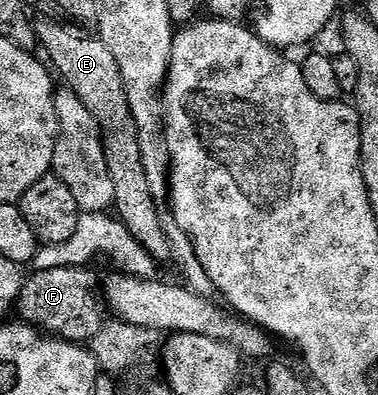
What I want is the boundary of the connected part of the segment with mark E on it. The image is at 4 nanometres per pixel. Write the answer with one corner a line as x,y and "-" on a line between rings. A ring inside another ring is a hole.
42,18
42,21
39,19
35,23
34,33
38,35
41,51
46,51
45,59
52,65
53,71
57,73
60,80
60,75
62,75
62,80
66,83
63,85
69,91
74,92
76,98
80,98
80,102
84,102
84,106
88,106
88,114
92,114
92,118
96,118
96,126
102,131
104,162
108,162
108,175
112,177
112,194
114,195
112,208
118,220
124,222
124,226
128,226
132,238
136,238
136,242
140,242
140,246
144,246
144,250
148,250
148,254
152,254
154,260
169,261
171,255
168,234
163,219
158,214
157,201
152,198
148,180
144,175
144,164
140,158
140,144
136,134
136,118
132,118
132,106
128,106
124,78
120,78
120,66
116,66
116,58
113,56
112,50
108,50
108,46
104,46
104,42
100,38
91,38
73,27
60,25
48,18

